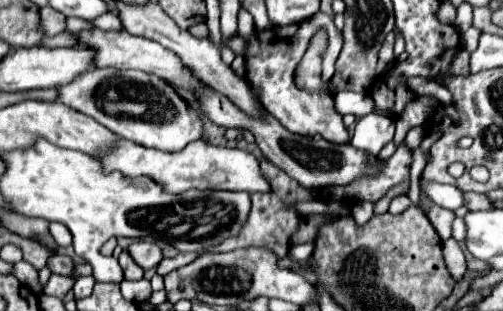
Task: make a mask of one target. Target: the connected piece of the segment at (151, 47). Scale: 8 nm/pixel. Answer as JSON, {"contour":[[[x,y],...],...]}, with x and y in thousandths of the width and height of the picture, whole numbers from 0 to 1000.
{"contour":[[[199,90],[187,96],[163,96],[151,109],[151,141],[155,148],[175,148],[175,161],[187,161],[187,212],[191,219],[235,219],[235,225],[282,225],[294,238],[306,238],[330,264],[346,264],[366,289],[386,289],[390,277],[398,277],[398,257],[370,225],[370,212],[362,212],[362,199],[326,148],[318,148],[306,129],[282,122],[282,116],[262,116],[250,96],[235,96],[235,103],[207,103]]]}

